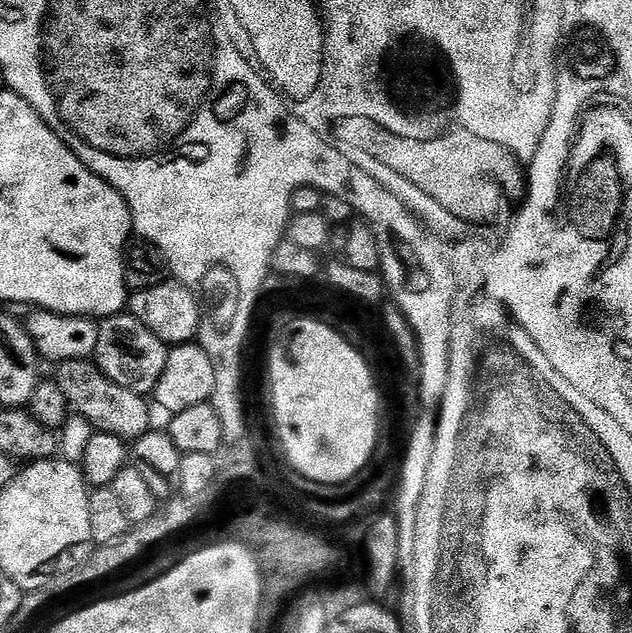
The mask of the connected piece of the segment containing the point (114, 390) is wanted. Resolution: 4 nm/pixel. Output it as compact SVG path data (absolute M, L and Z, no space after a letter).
M91 359L64 360L55 365L54 379L58 390L66 394L69 409L92 423L96 432L117 436L125 442L135 442L153 427L152 412L148 400L134 390L126 390L102 374L102 370Z

